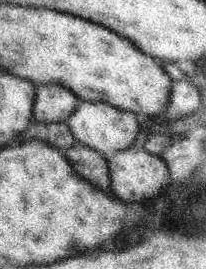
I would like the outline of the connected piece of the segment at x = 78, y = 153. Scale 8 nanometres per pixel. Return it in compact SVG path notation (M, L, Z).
M83 144L74 146L65 154L79 176L83 176L89 184L99 186L99 190L110 190L110 168L106 156Z

